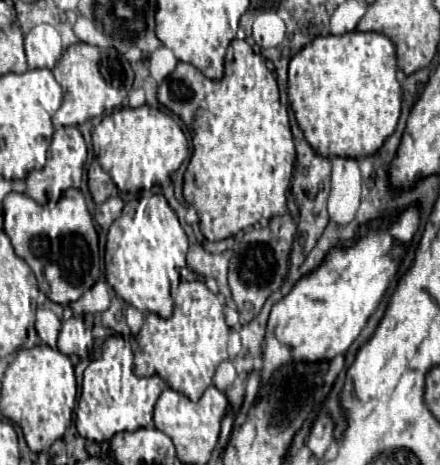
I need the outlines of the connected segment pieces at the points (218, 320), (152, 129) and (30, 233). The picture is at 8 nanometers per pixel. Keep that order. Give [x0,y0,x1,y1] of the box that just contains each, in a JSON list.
[[135,281,229,401],[91,105,189,211],[3,189,99,305]]

